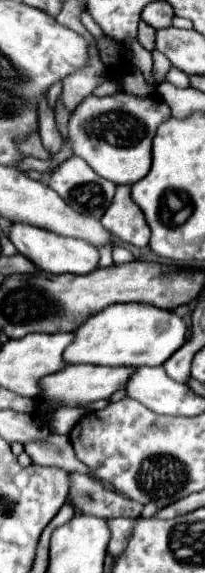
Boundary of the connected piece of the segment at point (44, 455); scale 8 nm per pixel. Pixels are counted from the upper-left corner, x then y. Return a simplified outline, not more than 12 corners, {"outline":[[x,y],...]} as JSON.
{"outline":[[52,434],[46,444],[28,444],[26,454],[36,464],[60,466],[116,488],[76,460],[68,436]]}

